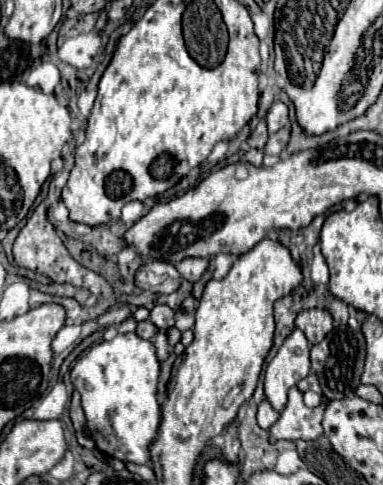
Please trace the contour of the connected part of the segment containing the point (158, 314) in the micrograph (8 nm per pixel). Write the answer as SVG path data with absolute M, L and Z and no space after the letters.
M156 305L150 311L150 321L158 327L158 329L168 329L174 325L176 321L176 311L172 311L168 305Z

